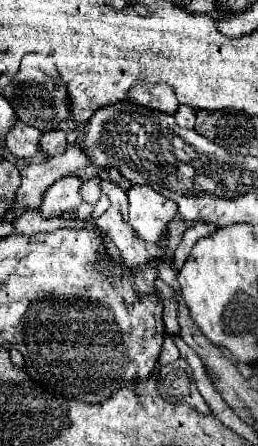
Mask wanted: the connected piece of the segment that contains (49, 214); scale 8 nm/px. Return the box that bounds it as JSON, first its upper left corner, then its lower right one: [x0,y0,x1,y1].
[39,174,83,218]

